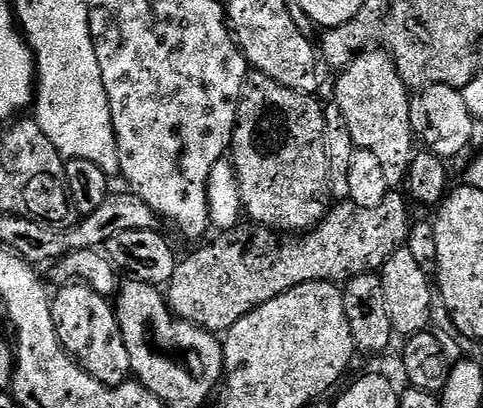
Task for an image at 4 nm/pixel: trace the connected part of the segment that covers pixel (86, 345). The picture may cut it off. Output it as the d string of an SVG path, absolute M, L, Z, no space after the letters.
M66 284L59 294L53 295L50 307L58 324L60 344L72 356L88 376L100 380L100 384L119 386L131 377L128 348L124 348L124 336L111 299L100 296L91 286Z

